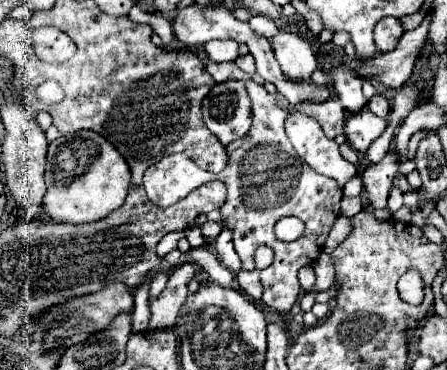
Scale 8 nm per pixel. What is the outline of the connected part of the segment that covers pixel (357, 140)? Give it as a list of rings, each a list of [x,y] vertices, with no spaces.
[[[363,109],[361,113],[353,115],[347,119],[345,123],[345,135],[347,135],[347,143],[355,149],[355,151],[367,151],[369,145],[381,137],[381,133],[387,127],[387,119],[381,119],[377,115],[373,115],[369,109]]]

